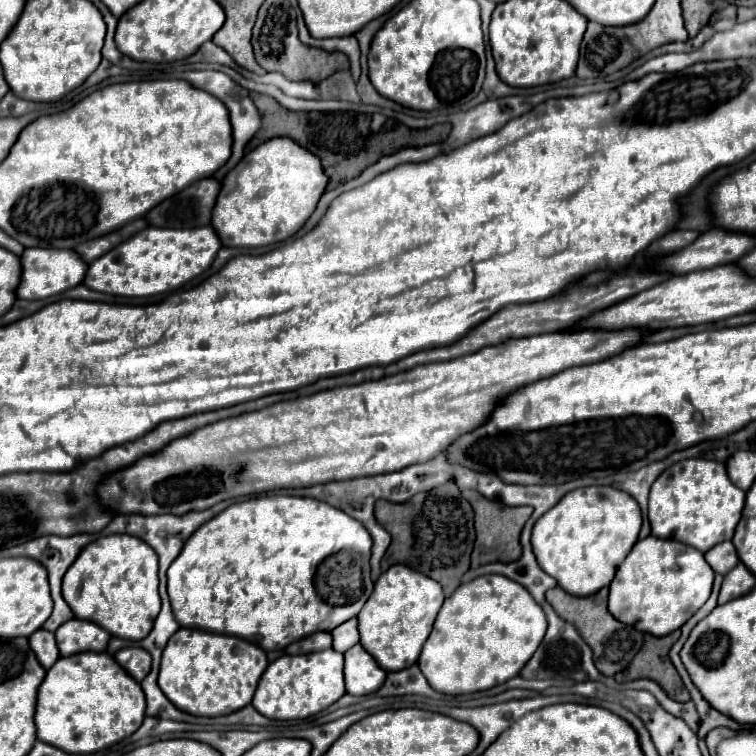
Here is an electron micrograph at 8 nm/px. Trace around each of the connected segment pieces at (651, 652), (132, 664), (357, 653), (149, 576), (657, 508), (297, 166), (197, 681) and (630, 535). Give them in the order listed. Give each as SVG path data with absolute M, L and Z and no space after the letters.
M679 631L665 635L665 637L645 635L645 643L641 651L635 655L635 659L625 669L625 681L641 679L641 677L653 679L665 689L665 693L671 699L681 701L681 703L689 701L687 689L683 689L683 681L669 659L669 649L679 639L679 635L681 635Z
M125 647L117 651L115 661L137 681L143 681L151 671L151 655L141 647Z
M357 643L345 653L345 689L349 695L371 695L385 679L385 671Z
M107 535L89 543L63 577L63 597L69 603L73 615L77 619L99 623L99 627L103 627L111 635L127 641L141 641L151 631L153 621L161 609L157 587L157 555L155 551L151 551L151 547L147 547L147 543L133 535Z
M683 459L665 469L651 485L649 521L653 535L687 543L705 553L717 543L733 539L743 503L745 493L729 481L725 463L709 459Z
M273 137L247 153L239 161L239 165L231 169L229 175L225 175L221 183L221 193L213 209L211 225L225 247L265 247L281 243L293 237L305 225L305 221L315 211L319 199L323 197L327 183L329 177L325 175L321 159L317 155L297 145L291 137Z
M179 629L163 649L159 687L175 707L191 715L229 715L251 703L267 665L265 651L255 643L199 629Z
M583 487L569 491L555 507L551 507L551 511L547 511L547 515L543 515L535 523L531 543L537 563L545 573L555 577L557 583L567 593L577 597L587 597L611 583L617 567L623 563L631 547L637 543L639 529L641 529L641 511L631 495L613 487Z

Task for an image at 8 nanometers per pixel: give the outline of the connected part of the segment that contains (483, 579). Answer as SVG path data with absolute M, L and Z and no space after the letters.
M481 575L469 583L459 585L457 591L445 599L433 623L433 631L423 645L419 667L429 685L439 693L463 695L485 691L519 675L527 659L531 659L531 655L535 653L535 647L539 647L539 643L543 641L543 631L547 631L543 609L539 607L539 603L535 603L535 599L531 599L525 587L503 575Z

